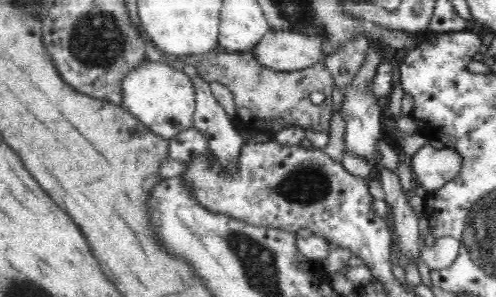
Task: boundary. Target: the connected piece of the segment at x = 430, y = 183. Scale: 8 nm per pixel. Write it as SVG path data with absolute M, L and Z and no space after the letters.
M429 144L424 145L409 160L415 183L419 183L427 192L442 188L460 172L462 157L453 149L436 150Z

